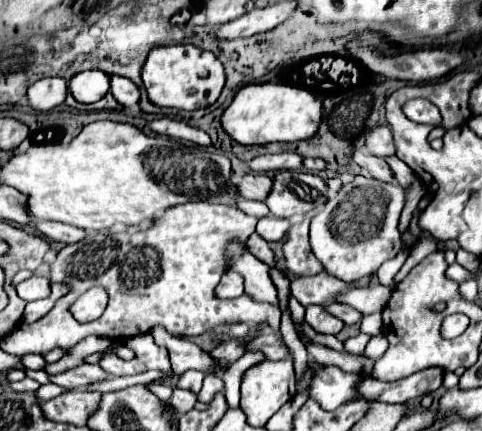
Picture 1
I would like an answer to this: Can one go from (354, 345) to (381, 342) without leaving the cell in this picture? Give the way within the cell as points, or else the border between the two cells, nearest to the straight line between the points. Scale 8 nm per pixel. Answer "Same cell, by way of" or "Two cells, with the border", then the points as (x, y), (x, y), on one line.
Two cells, with the border (363, 354), (363, 351), (365, 351), (365, 347), (367, 347), (367, 343), (371, 340), (372, 336)

